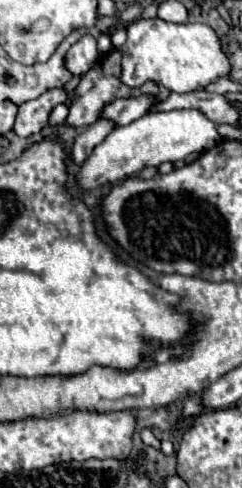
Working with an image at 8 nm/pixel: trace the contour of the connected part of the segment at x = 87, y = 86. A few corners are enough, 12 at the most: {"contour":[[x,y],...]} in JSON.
{"contour":[[113,49],[74,90],[67,123],[87,127],[107,103],[153,95],[157,83],[125,87]]}

